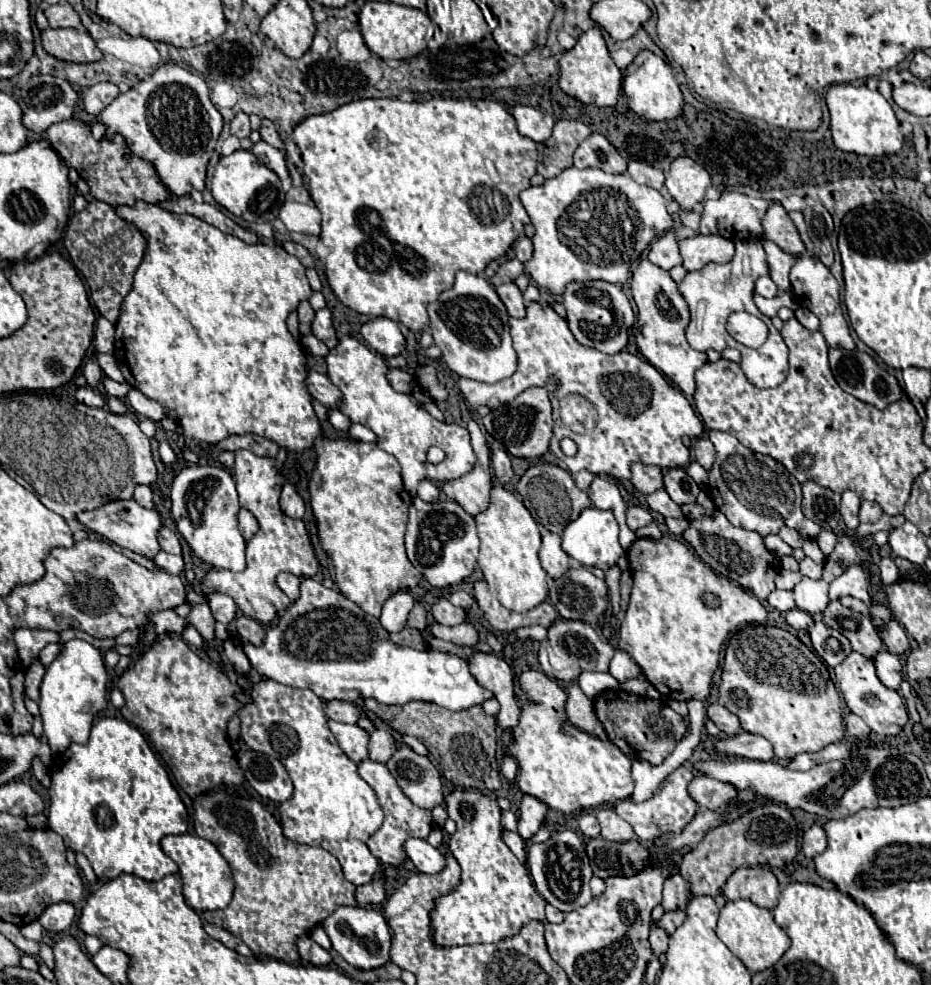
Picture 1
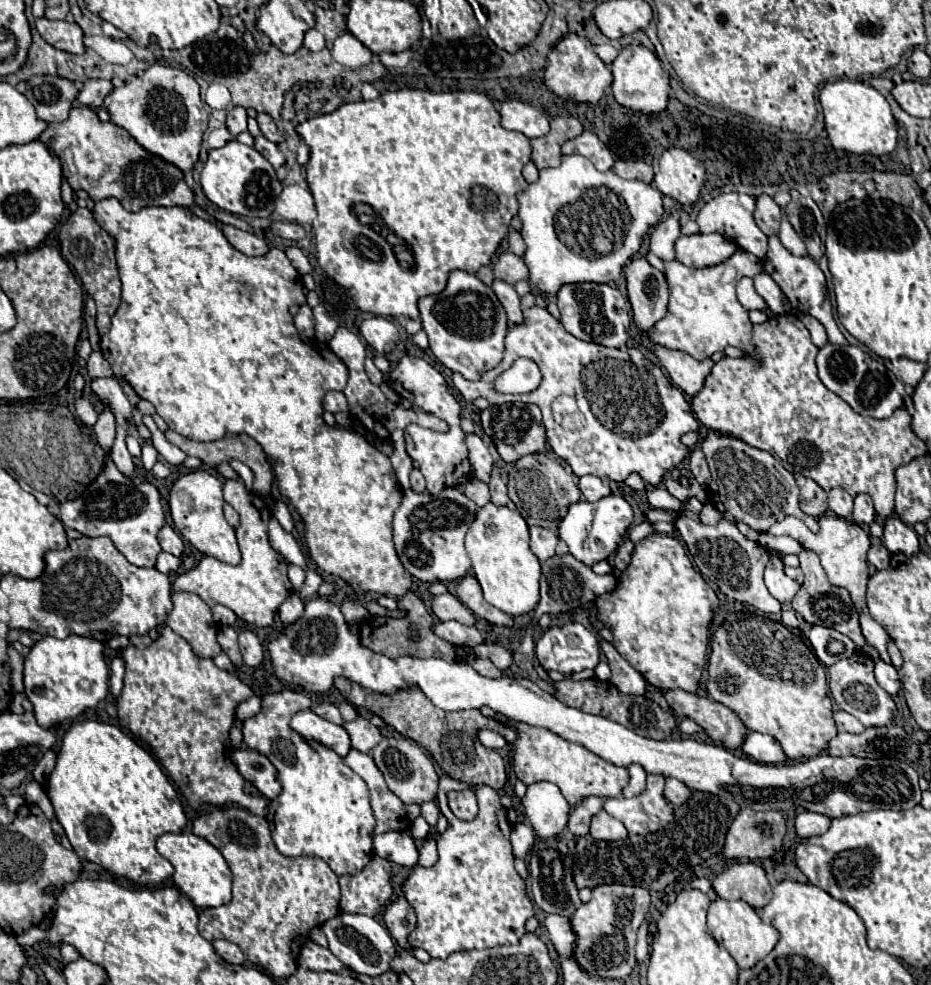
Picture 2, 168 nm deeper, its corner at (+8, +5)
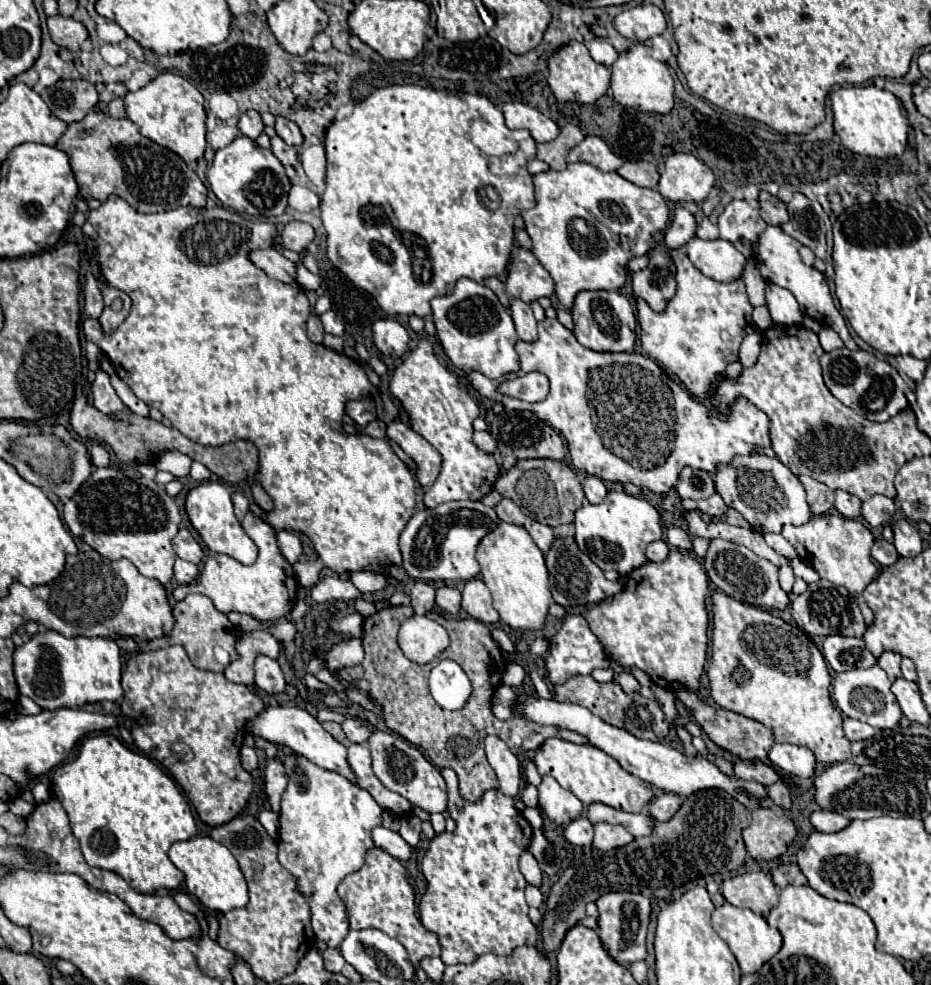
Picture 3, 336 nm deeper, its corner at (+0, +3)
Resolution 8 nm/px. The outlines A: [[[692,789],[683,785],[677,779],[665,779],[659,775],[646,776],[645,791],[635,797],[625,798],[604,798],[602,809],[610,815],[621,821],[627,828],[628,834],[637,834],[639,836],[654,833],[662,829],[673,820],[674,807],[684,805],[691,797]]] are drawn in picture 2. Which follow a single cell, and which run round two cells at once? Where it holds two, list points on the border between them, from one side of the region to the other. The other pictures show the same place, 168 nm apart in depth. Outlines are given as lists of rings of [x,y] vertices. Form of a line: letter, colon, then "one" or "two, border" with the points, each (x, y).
A: two, border (665, 779), (662, 793), (664, 798), (673, 807)

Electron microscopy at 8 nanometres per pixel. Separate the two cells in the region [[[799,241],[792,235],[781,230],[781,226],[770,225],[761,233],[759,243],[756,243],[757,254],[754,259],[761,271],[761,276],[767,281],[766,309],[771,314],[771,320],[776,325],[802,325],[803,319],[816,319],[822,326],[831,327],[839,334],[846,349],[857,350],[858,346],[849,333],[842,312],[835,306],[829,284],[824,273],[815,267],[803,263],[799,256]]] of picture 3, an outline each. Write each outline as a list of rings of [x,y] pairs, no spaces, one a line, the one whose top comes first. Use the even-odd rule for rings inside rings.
[[[770,225],[766,227],[765,231],[761,233],[759,243],[756,243],[757,254],[754,256],[758,269],[761,271],[761,276],[768,284],[780,285],[791,291],[805,316],[816,319],[822,326],[834,329],[841,337],[846,349],[857,350],[858,346],[849,333],[846,320],[842,316],[842,312],[835,306],[826,276],[815,267],[803,263],[798,251],[800,246],[799,241],[796,241],[792,235],[788,235],[787,232],[781,230],[781,226]]]
[[[773,283],[767,284],[766,309],[776,325],[802,325],[806,317],[795,295]]]

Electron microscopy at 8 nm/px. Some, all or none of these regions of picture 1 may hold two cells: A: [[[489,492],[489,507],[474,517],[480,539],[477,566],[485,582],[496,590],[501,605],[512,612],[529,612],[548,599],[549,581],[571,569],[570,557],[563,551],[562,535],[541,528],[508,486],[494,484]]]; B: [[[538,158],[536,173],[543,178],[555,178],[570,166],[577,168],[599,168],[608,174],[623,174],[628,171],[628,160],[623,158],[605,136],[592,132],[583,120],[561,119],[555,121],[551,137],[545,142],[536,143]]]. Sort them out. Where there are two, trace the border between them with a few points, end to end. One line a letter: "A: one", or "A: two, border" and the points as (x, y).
A: two, border (541, 528), (539, 530), (541, 543), (537, 556), (540, 566), (549, 580)
B: two, border (592, 132), (574, 150), (572, 156), (574, 164)

